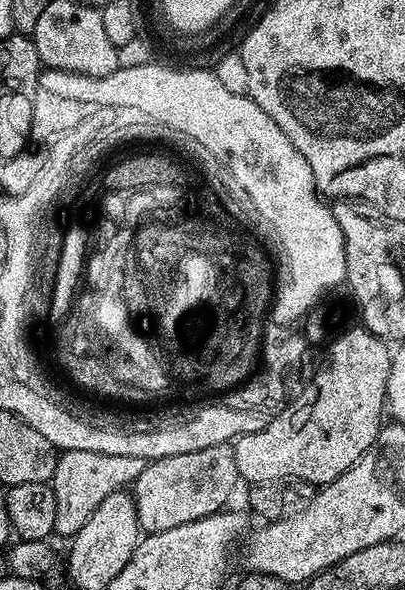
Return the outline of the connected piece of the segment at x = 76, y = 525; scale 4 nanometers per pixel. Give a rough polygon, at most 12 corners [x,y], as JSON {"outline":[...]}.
{"outline":[[59,454],[53,534],[73,537],[147,460]]}

